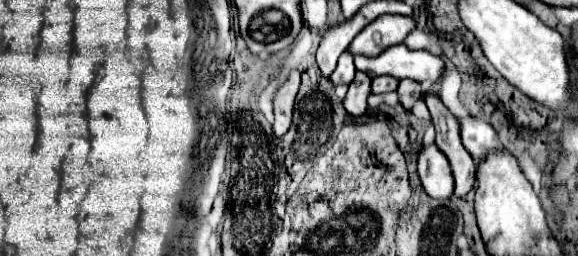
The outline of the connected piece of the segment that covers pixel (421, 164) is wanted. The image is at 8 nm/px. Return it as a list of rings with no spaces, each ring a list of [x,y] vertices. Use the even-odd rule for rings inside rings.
[[[436,143],[426,145],[418,153],[418,177],[424,191],[434,199],[448,199],[454,193],[452,169],[448,167],[448,157],[436,147]]]

